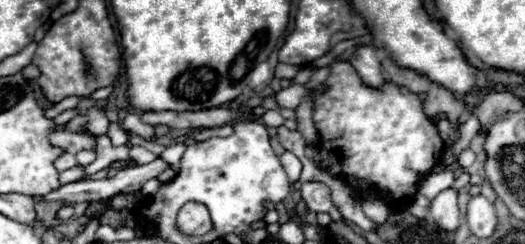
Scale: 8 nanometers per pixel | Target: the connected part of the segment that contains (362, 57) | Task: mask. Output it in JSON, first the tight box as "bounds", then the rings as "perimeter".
{"bounds":[350,45,386,89],"perimeter":[[[370,45],[360,47],[356,51],[356,55],[350,59],[350,63],[366,87],[378,89],[386,83],[386,77],[382,73],[382,65],[380,65],[380,57],[374,55],[374,47],[370,47]]]}

